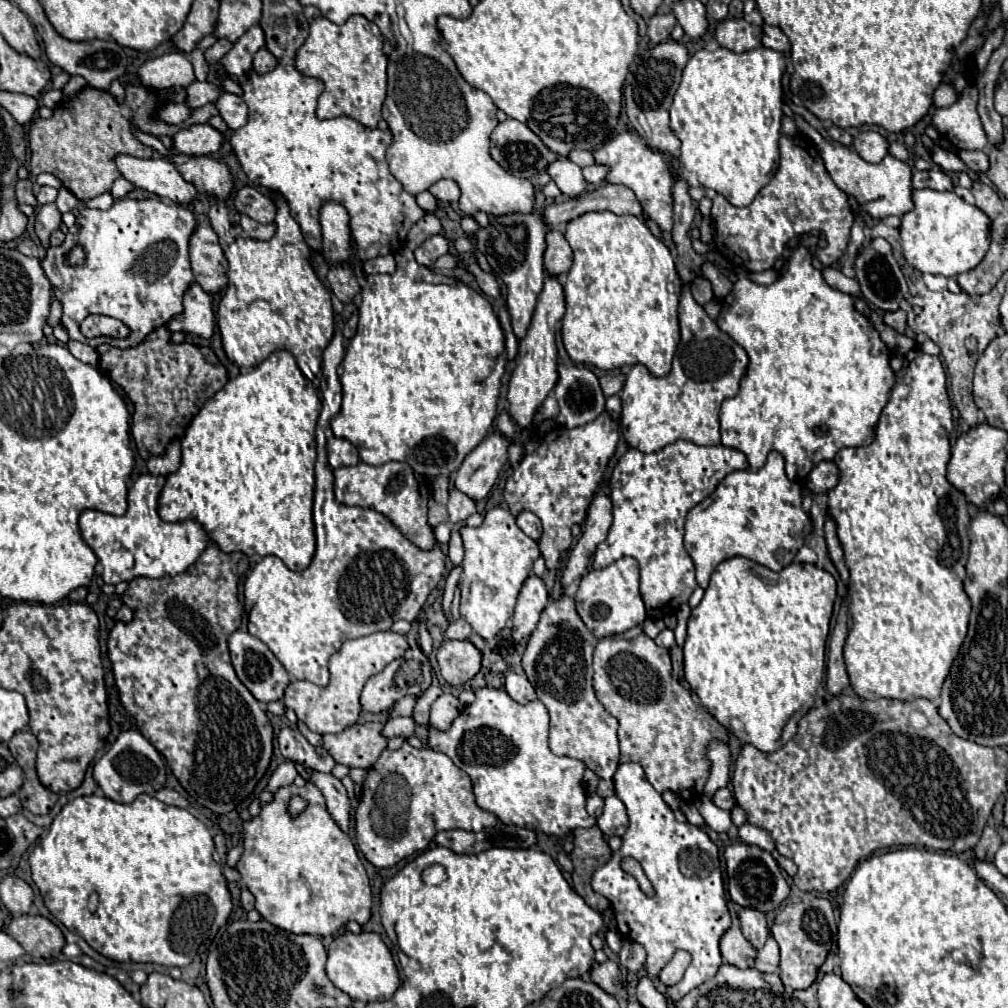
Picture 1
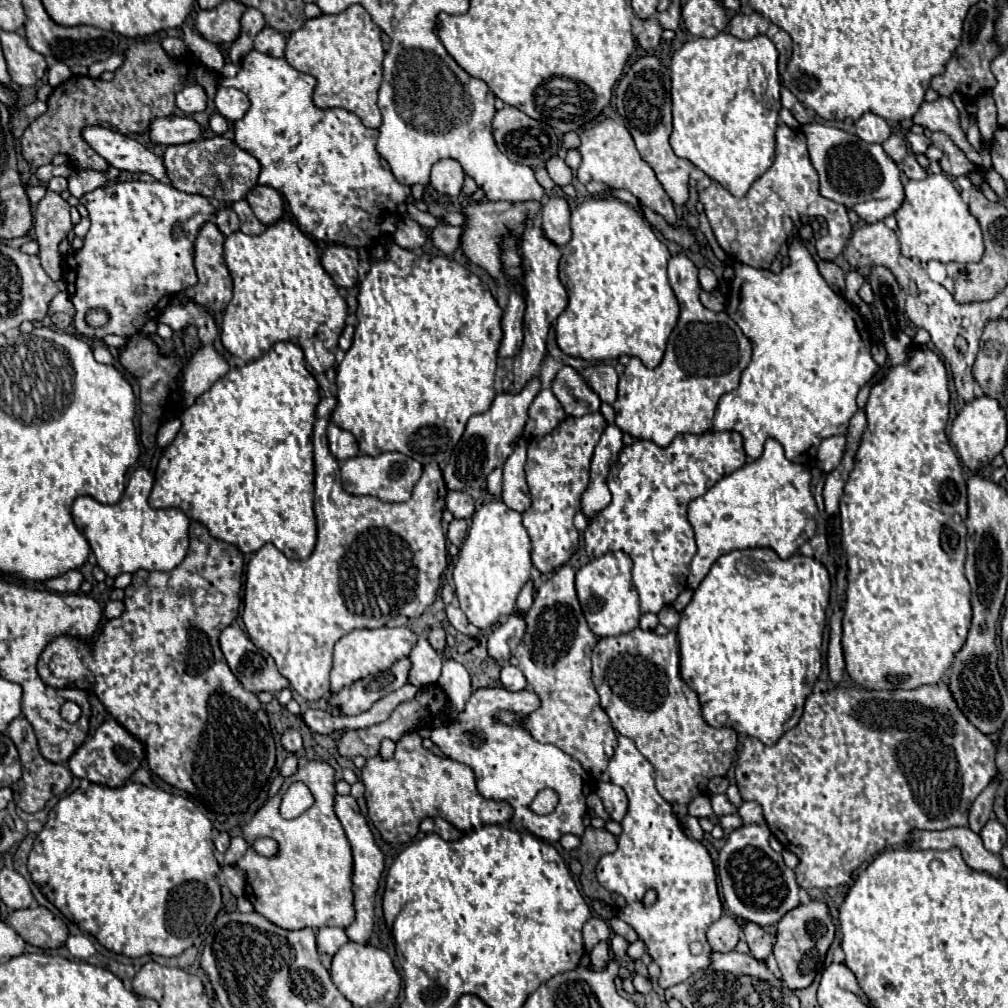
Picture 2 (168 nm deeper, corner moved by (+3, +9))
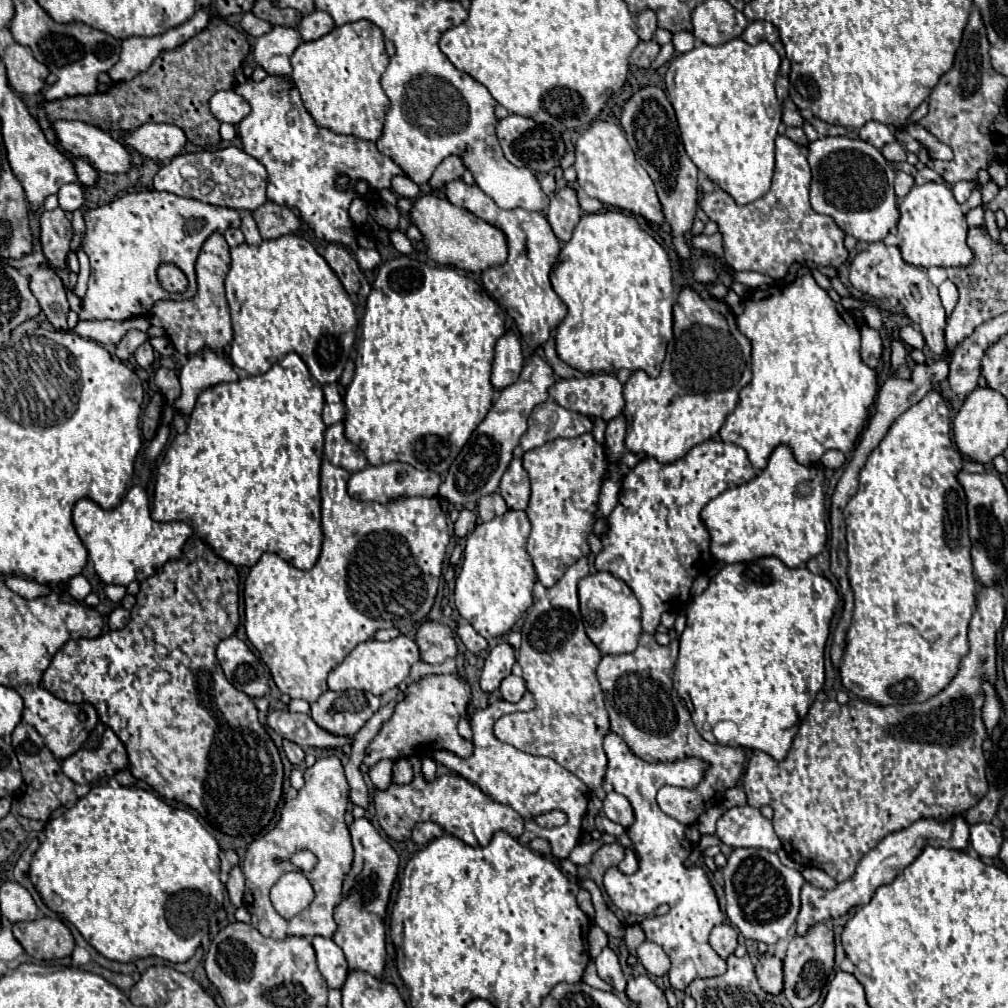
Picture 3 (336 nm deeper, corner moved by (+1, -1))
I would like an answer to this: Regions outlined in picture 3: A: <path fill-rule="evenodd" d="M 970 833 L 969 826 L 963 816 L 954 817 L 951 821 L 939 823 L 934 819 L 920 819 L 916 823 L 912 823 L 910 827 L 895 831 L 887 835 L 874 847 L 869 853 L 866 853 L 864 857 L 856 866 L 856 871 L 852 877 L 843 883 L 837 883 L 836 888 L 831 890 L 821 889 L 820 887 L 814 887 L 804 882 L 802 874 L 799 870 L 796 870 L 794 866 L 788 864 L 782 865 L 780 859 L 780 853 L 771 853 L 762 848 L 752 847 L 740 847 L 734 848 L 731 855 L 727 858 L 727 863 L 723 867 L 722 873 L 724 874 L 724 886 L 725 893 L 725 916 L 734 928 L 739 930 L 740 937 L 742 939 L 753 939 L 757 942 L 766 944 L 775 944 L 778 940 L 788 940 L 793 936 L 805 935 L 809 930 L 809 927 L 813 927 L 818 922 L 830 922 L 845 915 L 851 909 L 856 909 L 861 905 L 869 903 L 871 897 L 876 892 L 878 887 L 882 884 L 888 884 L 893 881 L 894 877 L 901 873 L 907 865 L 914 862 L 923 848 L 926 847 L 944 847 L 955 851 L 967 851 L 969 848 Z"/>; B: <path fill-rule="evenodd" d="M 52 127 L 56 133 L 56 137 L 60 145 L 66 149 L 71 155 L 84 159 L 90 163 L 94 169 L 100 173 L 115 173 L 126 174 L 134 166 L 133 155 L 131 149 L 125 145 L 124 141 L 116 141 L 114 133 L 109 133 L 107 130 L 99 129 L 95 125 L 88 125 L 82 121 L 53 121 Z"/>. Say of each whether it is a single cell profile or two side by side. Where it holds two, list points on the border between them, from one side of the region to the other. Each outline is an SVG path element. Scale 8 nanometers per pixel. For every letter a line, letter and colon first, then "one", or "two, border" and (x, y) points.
A: two, border (805, 883), (800, 889), (800, 906), (793, 928), (794, 932)
B: one

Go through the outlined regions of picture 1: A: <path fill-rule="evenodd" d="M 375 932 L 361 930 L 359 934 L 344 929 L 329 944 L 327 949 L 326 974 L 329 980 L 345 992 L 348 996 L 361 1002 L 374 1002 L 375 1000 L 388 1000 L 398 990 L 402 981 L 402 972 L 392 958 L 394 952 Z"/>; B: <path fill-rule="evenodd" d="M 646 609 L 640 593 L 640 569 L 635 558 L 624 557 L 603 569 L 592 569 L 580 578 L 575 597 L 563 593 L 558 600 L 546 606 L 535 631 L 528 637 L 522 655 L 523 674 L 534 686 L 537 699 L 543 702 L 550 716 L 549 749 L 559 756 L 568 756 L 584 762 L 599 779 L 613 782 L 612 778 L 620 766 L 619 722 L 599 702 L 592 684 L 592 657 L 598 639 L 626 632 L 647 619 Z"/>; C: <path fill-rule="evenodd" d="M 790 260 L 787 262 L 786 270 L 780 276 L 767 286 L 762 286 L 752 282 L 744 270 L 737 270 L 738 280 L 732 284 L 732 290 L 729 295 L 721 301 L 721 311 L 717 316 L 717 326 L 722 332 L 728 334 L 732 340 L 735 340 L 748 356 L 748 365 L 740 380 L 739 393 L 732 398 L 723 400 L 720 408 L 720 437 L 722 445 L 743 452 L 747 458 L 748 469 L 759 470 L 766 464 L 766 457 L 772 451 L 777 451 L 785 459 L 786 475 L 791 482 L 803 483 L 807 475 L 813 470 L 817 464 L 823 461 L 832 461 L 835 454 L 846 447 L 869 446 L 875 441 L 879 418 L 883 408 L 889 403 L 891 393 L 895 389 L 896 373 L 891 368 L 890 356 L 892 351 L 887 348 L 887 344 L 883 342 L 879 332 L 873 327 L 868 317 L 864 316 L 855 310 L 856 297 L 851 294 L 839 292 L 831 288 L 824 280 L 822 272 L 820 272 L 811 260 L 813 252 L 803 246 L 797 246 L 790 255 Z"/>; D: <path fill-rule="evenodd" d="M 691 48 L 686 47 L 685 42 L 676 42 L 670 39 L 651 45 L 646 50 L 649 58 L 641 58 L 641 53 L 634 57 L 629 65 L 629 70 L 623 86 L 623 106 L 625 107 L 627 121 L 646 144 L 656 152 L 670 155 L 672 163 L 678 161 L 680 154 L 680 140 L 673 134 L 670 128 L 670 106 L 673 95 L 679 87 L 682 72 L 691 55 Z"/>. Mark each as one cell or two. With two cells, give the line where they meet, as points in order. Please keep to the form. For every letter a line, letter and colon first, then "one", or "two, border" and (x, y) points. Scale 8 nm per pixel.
A: one
B: two, border (574, 597), (573, 601), (578, 616), (597, 639)
C: one
D: one

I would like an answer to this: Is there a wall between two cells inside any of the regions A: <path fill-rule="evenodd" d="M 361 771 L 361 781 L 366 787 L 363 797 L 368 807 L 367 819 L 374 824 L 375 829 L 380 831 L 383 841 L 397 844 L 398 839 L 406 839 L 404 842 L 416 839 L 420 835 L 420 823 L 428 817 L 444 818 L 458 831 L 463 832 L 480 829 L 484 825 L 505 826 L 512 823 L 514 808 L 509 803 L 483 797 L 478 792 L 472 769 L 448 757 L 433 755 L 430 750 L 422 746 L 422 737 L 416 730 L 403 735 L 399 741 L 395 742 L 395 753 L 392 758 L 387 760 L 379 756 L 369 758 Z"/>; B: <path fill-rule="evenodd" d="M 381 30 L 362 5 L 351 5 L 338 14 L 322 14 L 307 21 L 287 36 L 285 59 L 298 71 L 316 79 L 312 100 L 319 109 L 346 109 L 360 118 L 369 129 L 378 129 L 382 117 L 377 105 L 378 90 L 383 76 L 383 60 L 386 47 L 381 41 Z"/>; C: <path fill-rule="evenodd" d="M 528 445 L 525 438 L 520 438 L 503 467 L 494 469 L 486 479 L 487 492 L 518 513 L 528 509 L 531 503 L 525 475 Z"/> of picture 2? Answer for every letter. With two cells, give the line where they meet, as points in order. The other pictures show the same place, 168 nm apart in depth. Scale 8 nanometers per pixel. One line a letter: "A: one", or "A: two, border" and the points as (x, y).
A: one
B: one
C: two, border (501, 468), (502, 484), (501, 499)

